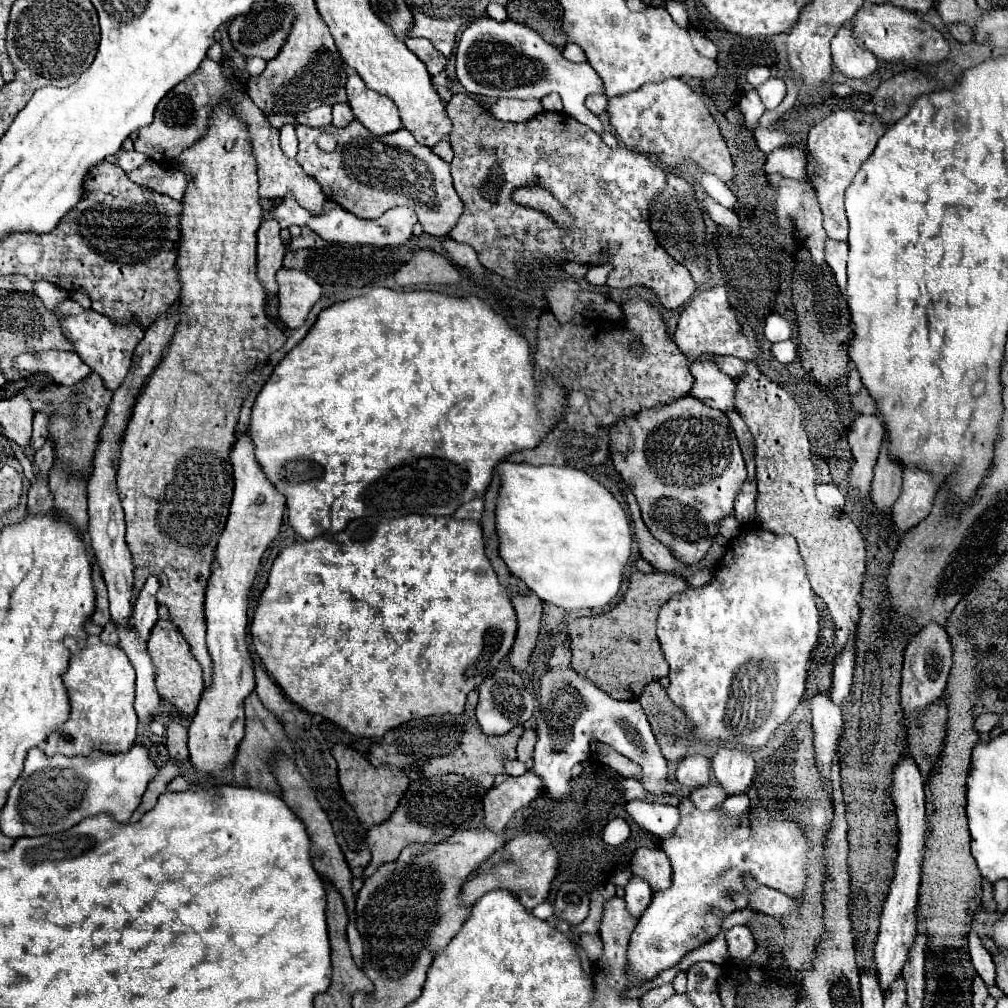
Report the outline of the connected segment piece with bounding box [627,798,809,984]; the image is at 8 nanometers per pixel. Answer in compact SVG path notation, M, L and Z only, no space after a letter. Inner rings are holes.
M689 798L681 800L679 814L681 814L681 822L679 822L677 830L673 832L673 836L665 838L665 842L663 842L663 852L667 854L667 858L671 862L671 870L673 870L671 886L663 892L653 894L649 908L641 914L639 924L637 924L635 932L631 934L627 956L629 956L629 976L635 980L635 984L653 980L661 970L667 970L667 968L679 964L679 960L685 954L711 942L721 932L721 924L723 924L725 916L733 914L735 910L747 908L749 898L753 894L749 892L749 888L743 882L745 876L751 876L757 880L757 884L775 888L793 900L801 898L805 884L807 884L807 856L805 854L809 850L809 842L807 842L805 830L801 830L799 822L771 818L771 816L763 818L755 810L749 810L739 816L737 826L725 830L721 826L721 822L725 818L721 812L717 812L717 810L701 812L693 806L693 802Z

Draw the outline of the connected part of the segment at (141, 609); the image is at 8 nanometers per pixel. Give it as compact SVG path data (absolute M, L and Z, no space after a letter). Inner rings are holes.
M151 574L139 592L133 608L133 628L141 634L141 638L149 638L149 630L157 622L157 600L155 594L159 590L157 578Z

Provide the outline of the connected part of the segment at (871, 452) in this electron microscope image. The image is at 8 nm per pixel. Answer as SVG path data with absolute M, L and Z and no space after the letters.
M861 414L849 432L849 444L855 458L855 468L851 470L849 482L859 488L865 496L871 490L873 466L879 454L885 428L879 414Z

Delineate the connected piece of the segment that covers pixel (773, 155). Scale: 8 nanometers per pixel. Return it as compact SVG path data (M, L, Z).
M779 148L768 154L768 174L781 174L787 178L803 180L807 176L807 158L799 148Z

